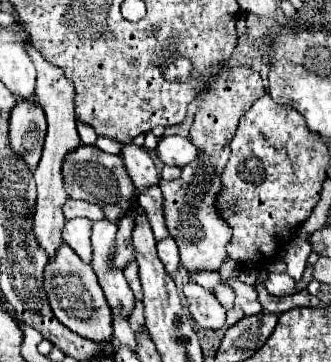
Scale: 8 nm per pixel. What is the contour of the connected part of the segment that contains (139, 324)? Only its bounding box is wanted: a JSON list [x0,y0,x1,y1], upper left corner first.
[128,301,146,332]

